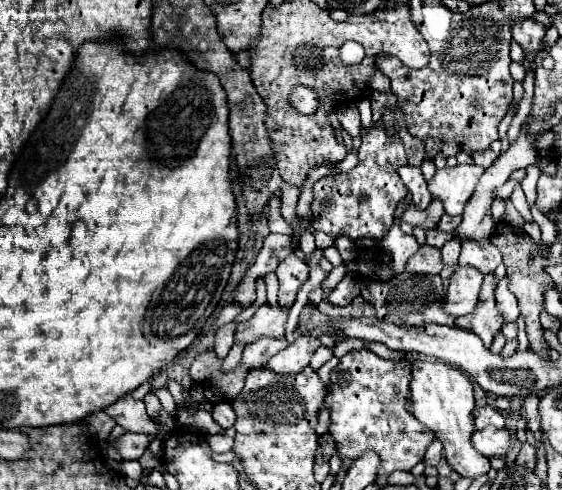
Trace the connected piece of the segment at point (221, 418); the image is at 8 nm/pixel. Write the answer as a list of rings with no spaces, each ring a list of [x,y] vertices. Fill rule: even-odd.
[[[228,401],[216,403],[214,409],[212,409],[212,417],[214,417],[214,421],[216,421],[218,425],[222,425],[222,429],[232,427],[232,425],[234,425],[234,419],[236,419],[234,409],[232,409],[232,405],[230,405]]]

